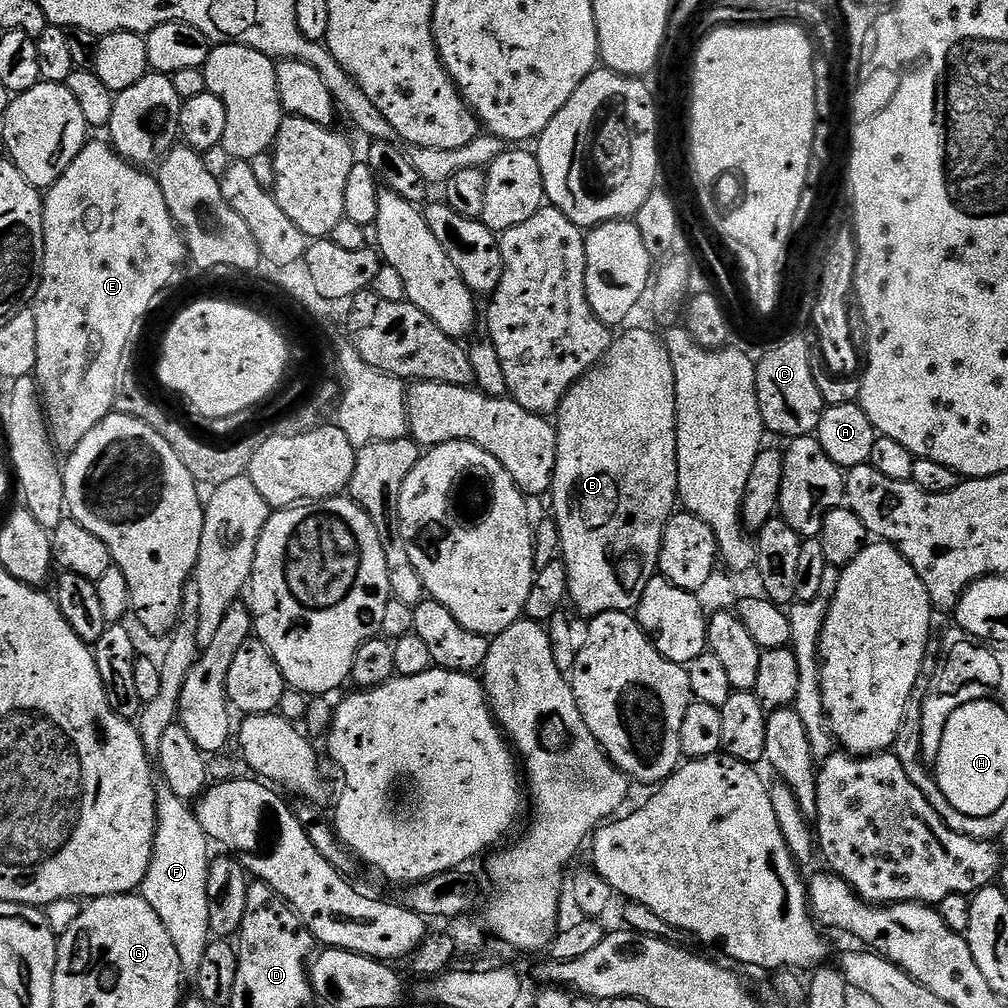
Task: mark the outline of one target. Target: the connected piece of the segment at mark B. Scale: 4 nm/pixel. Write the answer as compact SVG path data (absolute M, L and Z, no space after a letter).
M632 328L613 339L608 353L598 364L584 375L583 380L574 384L560 403L558 415L554 420L556 430L556 469L552 479L551 515L555 517L560 535L560 551L568 575L567 599L584 618L591 618L607 612L632 612L642 598L642 590L657 575L660 566L660 547L662 534L669 518L677 511L678 497L678 454L676 453L676 383L674 382L674 366L670 362L668 348L663 339L655 336L648 328Z

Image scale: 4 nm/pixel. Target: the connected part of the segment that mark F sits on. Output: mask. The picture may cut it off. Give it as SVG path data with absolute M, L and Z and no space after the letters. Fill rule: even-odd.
M165 782L156 785L156 838L152 843L152 861L146 872L142 885L142 895L150 906L154 906L154 914L162 918L162 926L166 926L166 934L174 942L178 950L180 967L185 973L194 974L202 966L202 958L214 932L212 907L208 901L208 856L210 841L202 826L198 826L198 818L193 805L178 796Z

